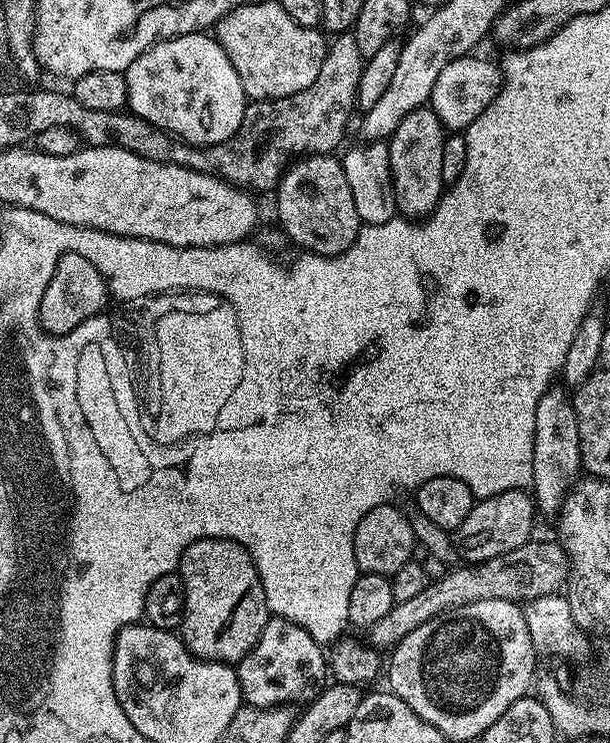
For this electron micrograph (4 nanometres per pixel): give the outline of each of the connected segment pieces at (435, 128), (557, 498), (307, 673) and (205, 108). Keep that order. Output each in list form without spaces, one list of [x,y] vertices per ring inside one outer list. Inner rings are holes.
[[[431,106],[410,110],[410,114],[398,122],[398,130],[387,137],[396,210],[401,217],[414,221],[427,218],[444,195],[446,185],[442,178],[442,146],[445,139],[444,123]]]
[[[559,387],[548,388],[546,394],[536,400],[538,410],[534,410],[534,470],[530,492],[537,509],[543,515],[545,512],[552,517],[559,513],[564,499],[568,496],[568,489],[576,483],[582,472],[576,406],[569,393]]]
[[[272,616],[252,652],[235,665],[235,670],[240,680],[241,695],[251,707],[275,708],[291,705],[291,700],[303,701],[311,697],[325,683],[330,664],[325,649],[314,642],[307,630],[286,618]]]
[[[207,31],[191,32],[169,40],[160,40],[147,48],[138,58],[134,58],[134,62],[130,62],[130,66],[123,73],[128,95],[127,111],[142,118],[153,128],[171,132],[173,137],[179,138],[183,143],[197,146],[217,144],[232,137],[244,123],[246,97],[238,70],[230,66],[226,50],[222,50],[215,35]]]

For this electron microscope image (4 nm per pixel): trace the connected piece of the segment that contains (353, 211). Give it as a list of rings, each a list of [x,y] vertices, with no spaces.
[[[308,154],[293,159],[284,169],[274,195],[279,227],[291,243],[293,240],[297,244],[297,249],[316,252],[319,256],[337,256],[358,238],[362,225],[339,155]]]

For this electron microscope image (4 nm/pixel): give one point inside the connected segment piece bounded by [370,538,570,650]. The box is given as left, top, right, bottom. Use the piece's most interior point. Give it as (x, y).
(538, 568)

